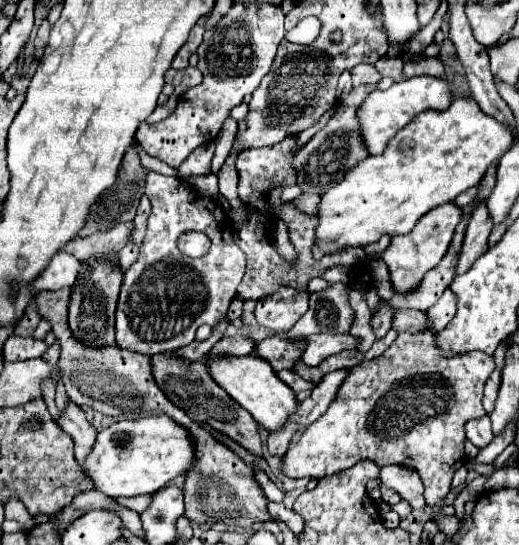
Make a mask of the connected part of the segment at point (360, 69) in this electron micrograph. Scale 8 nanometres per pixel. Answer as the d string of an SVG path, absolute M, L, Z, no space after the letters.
M359 64L353 70L353 86L361 86L361 84L375 84L381 80L381 74L375 70L375 66L371 64Z

